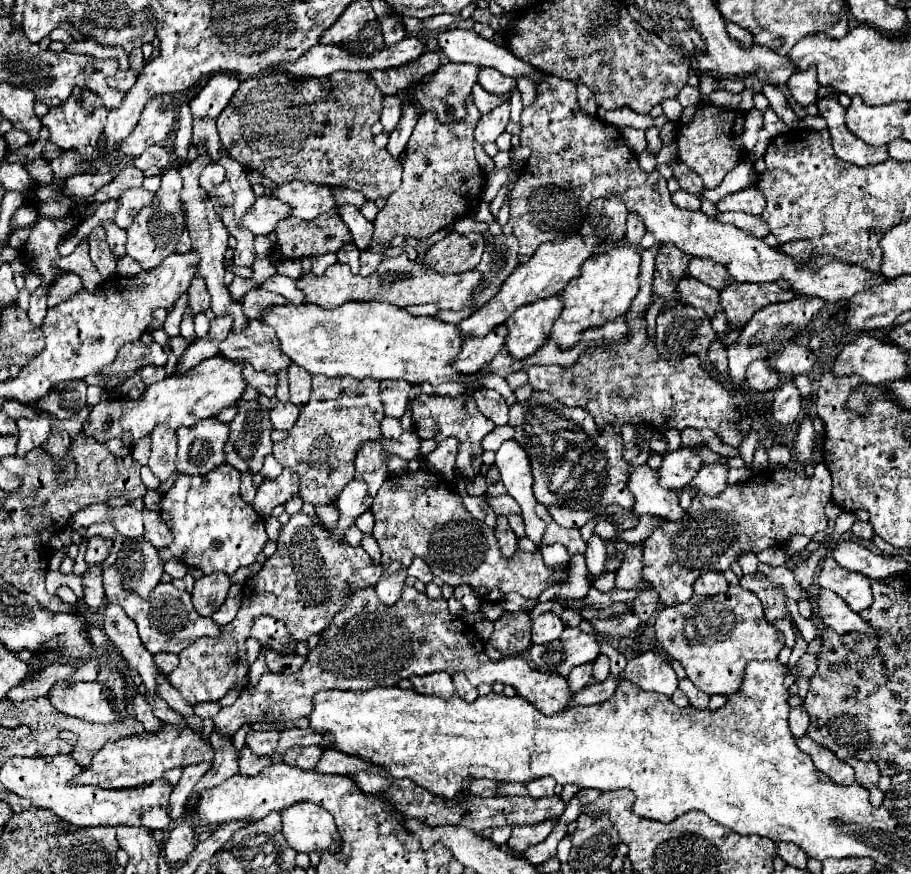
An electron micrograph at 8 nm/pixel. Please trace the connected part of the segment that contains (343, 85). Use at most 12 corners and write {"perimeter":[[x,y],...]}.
{"perimeter":[[366,72],[240,84],[216,124],[246,170],[376,200],[402,164],[372,142]]}

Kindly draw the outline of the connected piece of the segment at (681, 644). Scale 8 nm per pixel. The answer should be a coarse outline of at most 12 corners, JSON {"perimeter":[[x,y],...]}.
{"perimeter":[[740,584],[664,608],[660,646],[708,696],[784,634]]}

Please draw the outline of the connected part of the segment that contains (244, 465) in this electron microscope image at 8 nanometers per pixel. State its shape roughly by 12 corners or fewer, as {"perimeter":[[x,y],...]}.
{"perimeter":[[268,410],[228,422],[226,462],[260,472],[272,448]]}

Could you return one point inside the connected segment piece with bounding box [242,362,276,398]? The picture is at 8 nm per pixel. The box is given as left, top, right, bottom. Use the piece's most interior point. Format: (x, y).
(265, 383)

